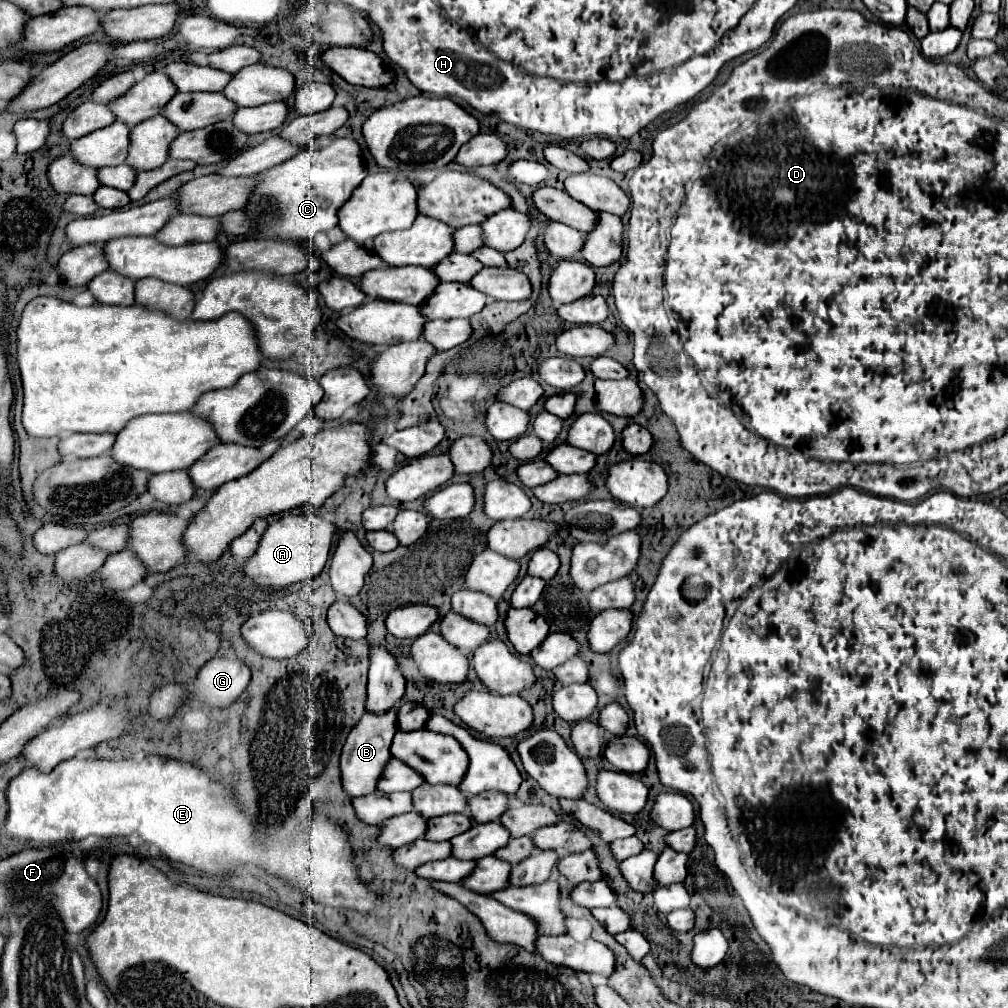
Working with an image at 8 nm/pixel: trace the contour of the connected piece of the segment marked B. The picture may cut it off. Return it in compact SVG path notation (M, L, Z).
M396 708L388 710L388 714L364 712L360 722L352 728L352 732L348 734L348 740L342 748L342 758L340 758L342 786L350 798L376 792L376 782L380 780L384 766L392 760L392 754L388 754L388 746L392 746L392 738L396 732L398 732L396 730Z

